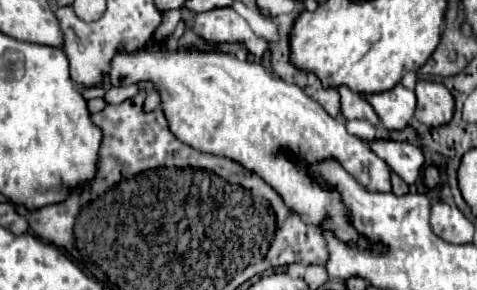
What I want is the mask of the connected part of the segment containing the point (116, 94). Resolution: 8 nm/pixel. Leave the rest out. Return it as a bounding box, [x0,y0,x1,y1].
[106,85,138,105]

